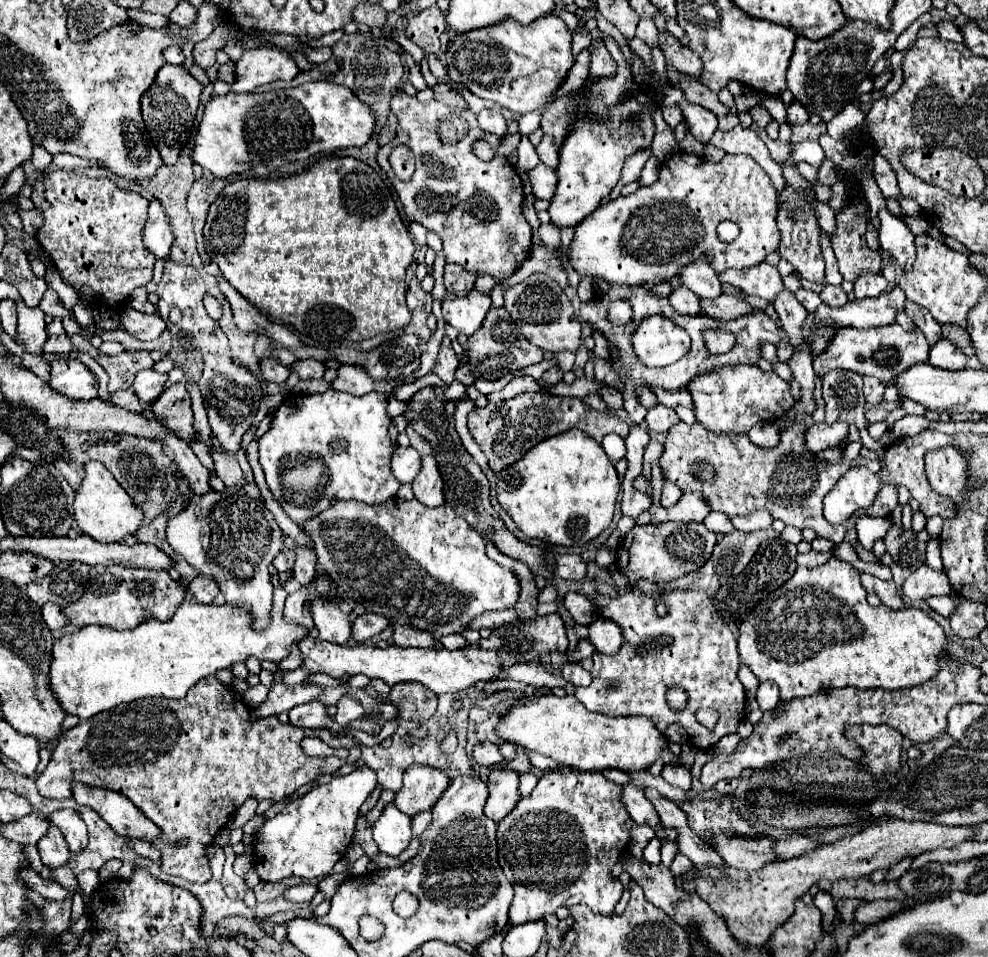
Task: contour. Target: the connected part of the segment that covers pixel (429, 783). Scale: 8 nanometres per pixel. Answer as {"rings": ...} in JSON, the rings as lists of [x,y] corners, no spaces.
{"rings":[[[413,764],[405,770],[403,788],[395,794],[395,806],[407,816],[417,816],[423,810],[431,810],[439,796],[447,790],[449,778],[435,768]]]}

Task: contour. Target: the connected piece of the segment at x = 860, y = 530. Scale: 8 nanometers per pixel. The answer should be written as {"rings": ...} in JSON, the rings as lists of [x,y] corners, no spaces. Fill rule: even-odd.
{"rings":[[[859,516],[857,518],[857,534],[859,534],[859,544],[865,550],[873,548],[873,542],[881,540],[885,532],[889,530],[891,520],[889,518],[873,518],[873,516]]]}

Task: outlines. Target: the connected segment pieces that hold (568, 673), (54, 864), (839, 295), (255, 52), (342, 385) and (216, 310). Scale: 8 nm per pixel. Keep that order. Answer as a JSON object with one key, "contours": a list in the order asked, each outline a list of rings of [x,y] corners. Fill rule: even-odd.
{"contours":[[[[565,664],[561,668],[563,672],[563,678],[573,684],[573,686],[589,686],[589,680],[591,680],[591,674],[587,670],[581,668],[581,664]]],[[[53,822],[49,824],[47,834],[37,842],[37,848],[39,848],[39,856],[41,856],[43,864],[47,864],[51,868],[59,868],[71,858],[69,848],[65,844],[65,836]]],[[[825,286],[821,292],[821,300],[823,300],[823,304],[837,308],[837,306],[847,304],[847,294],[843,292],[841,286]]],[[[253,48],[245,50],[239,58],[231,90],[237,94],[247,94],[253,92],[257,86],[275,80],[293,80],[297,74],[297,64],[285,52],[271,48]]],[[[341,364],[337,368],[337,378],[331,382],[331,386],[337,390],[351,392],[351,394],[367,394],[375,390],[385,396],[391,396],[393,390],[397,388],[395,382],[375,380],[365,370],[361,370],[359,366],[351,366],[351,364]]],[[[205,294],[203,302],[205,302],[205,310],[207,310],[207,314],[209,314],[213,320],[219,320],[221,314],[223,314],[223,308],[221,308],[219,300],[217,300],[215,296],[211,296],[211,294]]]]}

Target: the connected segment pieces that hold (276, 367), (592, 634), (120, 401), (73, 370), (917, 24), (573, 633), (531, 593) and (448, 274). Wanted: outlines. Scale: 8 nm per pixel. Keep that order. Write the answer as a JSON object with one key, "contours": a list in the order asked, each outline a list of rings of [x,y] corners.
{"contours":[[[[263,358],[261,360],[261,374],[267,382],[275,382],[275,384],[283,384],[289,376],[289,368],[281,366],[275,358]]],[[[597,618],[589,624],[589,642],[603,654],[617,654],[623,646],[623,630],[613,620]]],[[[117,390],[117,392],[113,392],[111,394],[111,402],[117,404],[117,406],[127,408],[131,412],[143,412],[147,408],[147,404],[141,404],[131,390]]],[[[53,360],[49,386],[77,400],[97,398],[97,388],[99,388],[95,374],[79,360]]],[[[925,13],[917,18],[917,20],[915,20],[911,26],[897,38],[894,44],[895,50],[904,51],[908,49],[916,41],[919,29],[927,22],[928,24],[931,23],[930,13]]],[[[575,625],[573,627],[569,627],[566,630],[566,634],[569,640],[567,648],[567,656],[569,656],[569,652],[573,652],[573,648],[575,648],[581,639],[588,640],[588,626]]],[[[487,542],[487,554],[501,566],[509,568],[517,578],[519,578],[519,584],[521,584],[521,592],[519,592],[519,600],[515,604],[515,612],[521,620],[531,620],[531,618],[537,618],[537,606],[539,606],[539,590],[535,586],[535,580],[533,580],[533,574],[529,572],[529,568],[525,568],[525,564],[521,564],[519,560],[513,560],[505,554],[501,554],[493,544]]],[[[445,264],[445,288],[447,292],[453,292],[455,296],[465,296],[471,292],[475,284],[475,276],[469,276],[465,268],[457,264]]]]}

